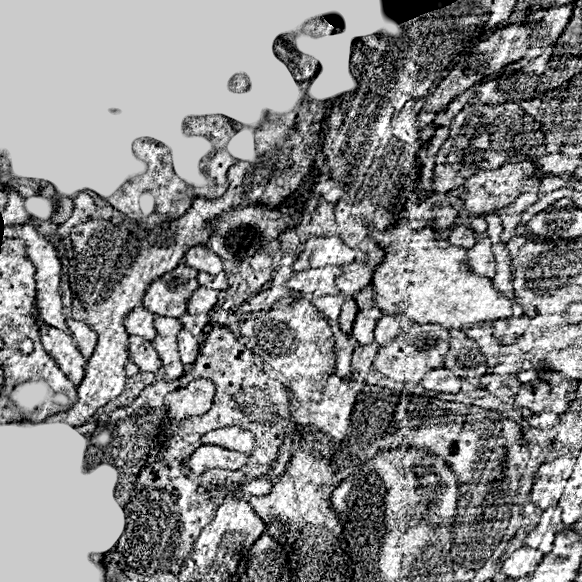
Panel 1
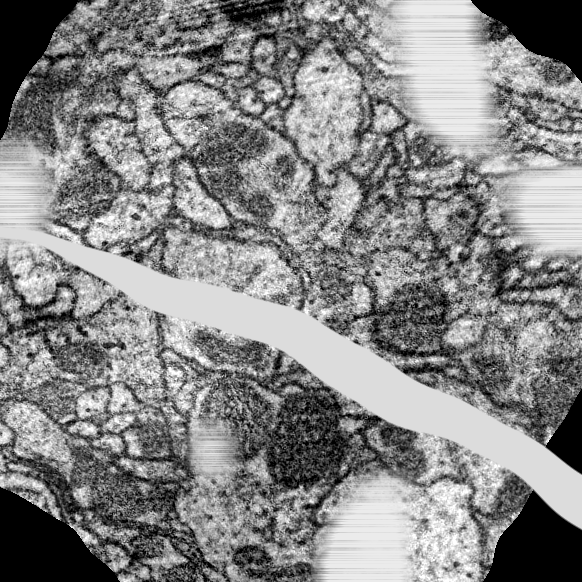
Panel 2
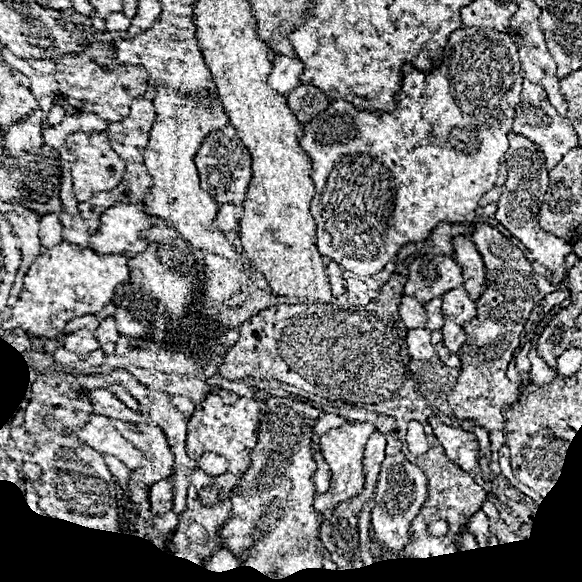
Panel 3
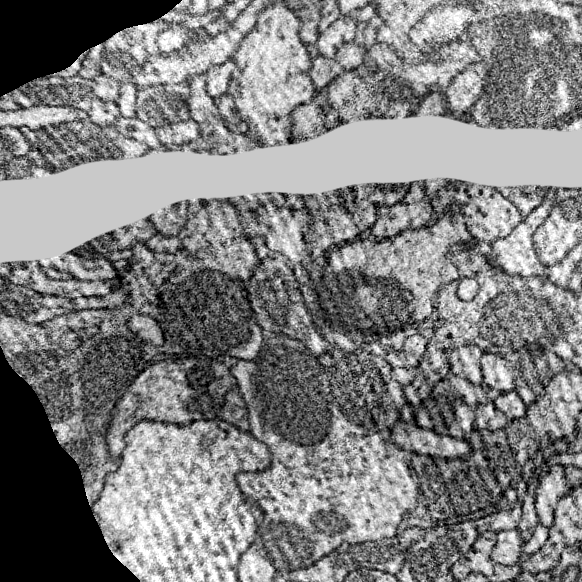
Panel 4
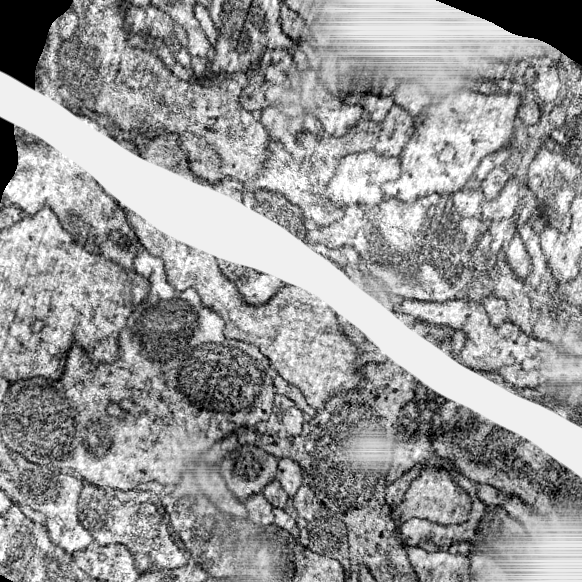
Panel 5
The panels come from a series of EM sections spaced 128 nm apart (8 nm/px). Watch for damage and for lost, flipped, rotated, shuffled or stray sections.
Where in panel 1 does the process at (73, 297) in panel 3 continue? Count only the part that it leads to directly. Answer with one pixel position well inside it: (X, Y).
(424, 277)

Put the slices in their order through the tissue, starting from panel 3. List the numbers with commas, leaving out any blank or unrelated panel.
3, 5, 2, 4, 1

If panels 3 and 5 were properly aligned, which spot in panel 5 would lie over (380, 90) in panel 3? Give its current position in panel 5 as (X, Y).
(109, 343)

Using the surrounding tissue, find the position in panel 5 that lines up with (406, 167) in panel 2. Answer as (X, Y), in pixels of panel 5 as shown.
(349, 111)

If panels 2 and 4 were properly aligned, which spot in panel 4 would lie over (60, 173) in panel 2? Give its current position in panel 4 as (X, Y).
(536, 106)

